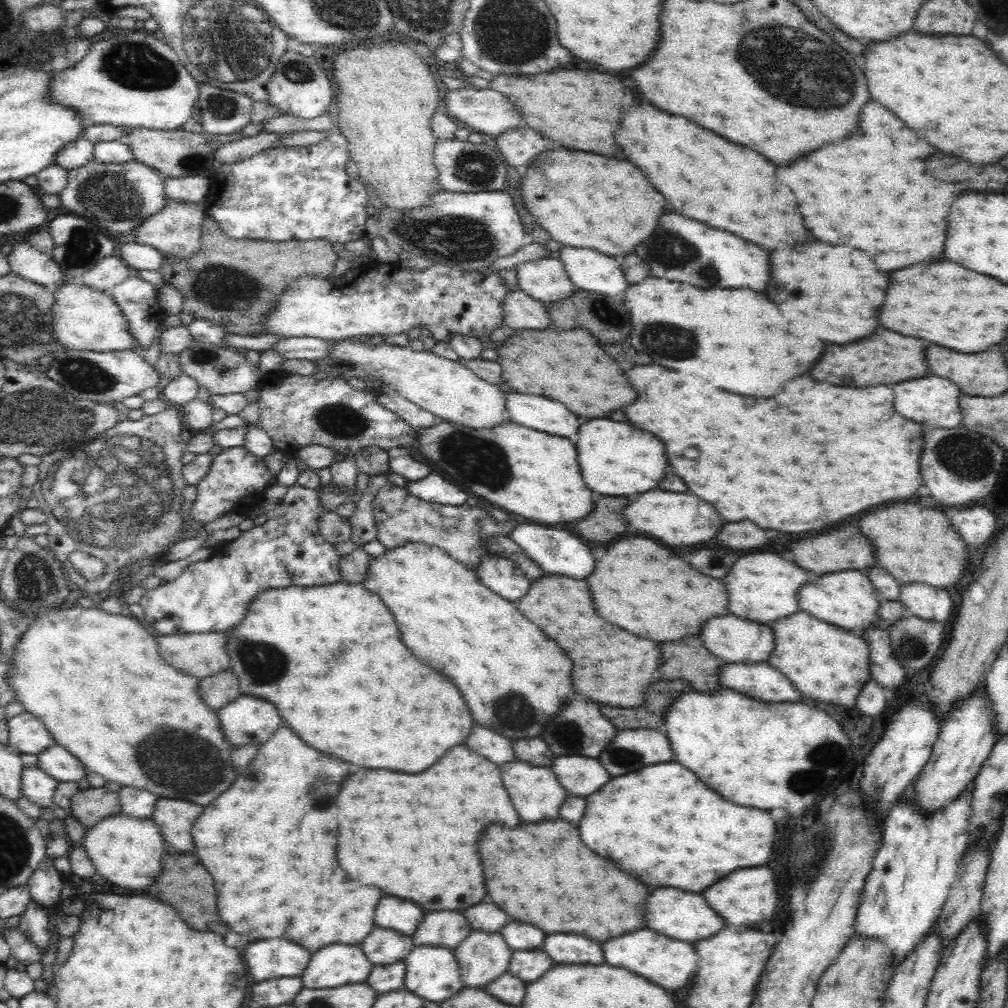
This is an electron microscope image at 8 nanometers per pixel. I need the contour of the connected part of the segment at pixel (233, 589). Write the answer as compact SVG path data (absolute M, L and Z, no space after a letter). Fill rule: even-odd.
M276 483L264 492L262 508L268 517L263 525L242 532L239 537L228 541L222 548L215 547L208 559L190 564L174 580L164 581L152 590L145 590L137 601L144 611L141 623L158 635L200 634L210 633L212 630L220 633L232 628L244 618L250 599L255 598L255 595L262 590L289 588L291 585L308 588L340 580L338 569L340 558L336 556L330 542L319 534L317 528L318 517L324 513L319 507L317 488L308 489L296 484L285 486Z

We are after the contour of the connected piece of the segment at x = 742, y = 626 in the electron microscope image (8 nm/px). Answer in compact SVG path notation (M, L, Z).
M732 614L708 618L700 626L698 638L710 654L718 656L726 662L765 662L773 647L773 634L769 625L747 621L738 616L732 616Z

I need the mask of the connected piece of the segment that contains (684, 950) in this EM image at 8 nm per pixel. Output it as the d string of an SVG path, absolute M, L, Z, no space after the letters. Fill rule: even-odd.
M640 928L636 932L602 942L602 952L604 952L604 960L608 964L636 972L638 976L644 976L652 984L662 986L666 990L682 988L690 980L690 974L696 964L696 954L692 950L692 944L660 936L648 928Z

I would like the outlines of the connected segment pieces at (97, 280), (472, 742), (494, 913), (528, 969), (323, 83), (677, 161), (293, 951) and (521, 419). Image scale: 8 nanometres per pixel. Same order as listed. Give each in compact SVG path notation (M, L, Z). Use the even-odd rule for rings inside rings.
M110 255L95 264L94 268L85 272L84 276L77 280L93 289L109 293L113 286L118 286L128 276L130 276L128 265L119 256Z
M472 726L470 734L464 742L466 748L472 748L472 752L488 758L494 764L504 764L516 759L512 750L511 739L496 734L482 726Z
M480 902L480 904L462 909L460 912L472 931L496 933L504 924L508 924L508 916L494 904Z
M515 950L511 952L507 971L524 982L532 982L550 966L552 960L542 950Z
M286 52L278 61L271 80L266 84L268 91L267 103L280 111L282 116L312 120L321 116L322 112L335 100L335 90L330 78L322 72L314 60L299 53Z
M624 78L624 88L626 88L622 100L624 118L620 120L622 124L616 132L616 144L622 148L626 160L636 164L644 172L644 176L648 176L650 184L664 196L664 200L676 214L700 220L710 228L724 228L762 248L774 248L778 242L798 244L808 238L806 230L802 228L802 218L796 210L794 196L784 184L776 182L774 166L764 156L756 154L750 148L732 144L682 116L672 116L668 112L656 110L652 104L636 100L630 78Z
M262 940L244 950L244 960L254 982L300 976L308 958L310 954L304 948L286 940Z
M515 390L503 392L503 399L504 410L512 423L563 436L575 444L577 428L582 419L572 414L563 404L544 396Z

